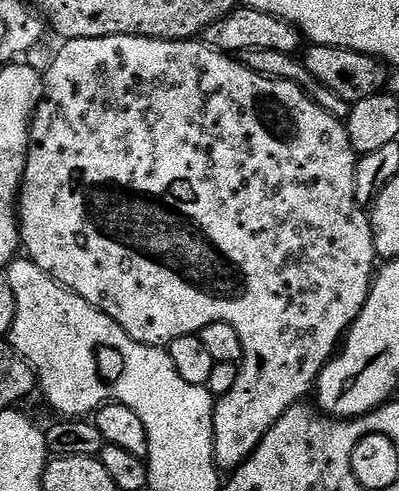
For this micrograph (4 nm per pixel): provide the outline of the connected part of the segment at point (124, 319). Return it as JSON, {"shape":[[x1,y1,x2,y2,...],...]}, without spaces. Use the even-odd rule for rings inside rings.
{"shape":[[109,36,109,37,108,37,108,38,80,38,80,39,79,39,79,40,67,40,67,41,65,41,65,43,63,43,63,44,62,44,62,45,61,45,61,46,62,46,62,47,63,47,63,48,62,48,62,49,60,49,60,50,59,50,59,52,58,52,58,53,56,53,56,54,55,54,55,56,54,56,54,61,52,61,52,62,51,62,51,64,50,64,50,69,48,69,48,70,47,70,47,72,46,72,46,80,45,80,45,79,44,79,44,83,43,83,43,84,42,84,42,101,41,101,41,102,40,102,40,103,38,103,38,108,37,108,37,109,36,109,36,110,35,110,35,111,34,111,34,118,33,118,33,120,31,120,31,121,30,121,30,149,29,149,29,150,28,150,28,154,27,154,27,155,26,155,26,169,25,169,25,170,24,170,24,174,23,174,23,175,22,175,22,187,21,187,21,189,20,189,20,191,19,191,19,193,18,193,18,207,17,207,17,210,18,210,18,223,19,223,19,225,20,225,20,244,21,244,21,247,22,247,22,248,23,248,23,249,24,249,24,252,25,252,25,255,26,255,26,256,27,256,27,257,29,257,29,259,31,259,31,260,33,260,33,262,34,262,34,264,35,264,35,265,36,265,36,266,40,266,40,270,44,270,44,271,45,271,45,272,47,272,47,273,48,273,48,274,49,274,49,275,50,275,50,276,51,276,51,277,52,277,52,279,54,279,54,281,55,281,55,282,56,282,56,283,57,283,57,284,62,284,62,285,64,285,64,286,65,286,65,287,66,287,66,288,67,288,67,289,68,289,68,290,72,290,72,291,73,291,73,292,75,292,75,293,76,293,76,294,77,294,77,296,79,296,79,297,80,297,80,298,84,298,84,302,88,302,88,303,89,303,89,304,91,304,91,305,92,305,92,306,96,306,96,307,97,307,97,308,98,308,98,309,100,309,100,310,101,310,101,312,103,312,103,313,104,313,104,314,108,314,108,318,112,318,112,319,113,319,113,320,115,320,115,322,117,322,117,324,119,324,119,325,120,325,120,326,121,326,121,328,122,328,122,329,124,329,124,330,125,330,125,331,126,331,126,333,128,333,128,334,129,334,129,335,130,335,130,336,131,336,131,337,132,337,132,338,133,338,133,339,134,339,134,340,135,340,135,341,136,341,136,342,140,342,140,343,141,343,141,344,152,344,152,345,155,345,155,346,166,346,166,345,169,345,169,343,170,343,170,341,172,341,172,340,174,340,174,339,175,339,175,338,176,338,176,337,177,337,177,336,179,336,179,334,180,334,180,328,178,328,178,324,195,324,195,326,201,326,201,325,204,325,204,324,211,324,211,323,212,323,212,322,228,322,228,323,229,323,229,324,231,324,231,326,233,326,233,327,234,327,234,329,235,329,235,330,236,330,236,334,240,334,240,342,241,342,241,343,242,343,242,362,241,362,241,365,240,365,240,367,239,367,239,368,238,368,238,369,237,369,237,372,238,372,238,371,239,371,239,372,238,372,238,377,236,377,236,378,235,378,235,380,234,380,234,385,232,385,232,386,231,386,231,388,230,388,230,393,228,393,228,394,227,394,227,396,221,396,221,395,219,395,219,396,218,396,218,397,217,397,217,400,216,400,216,403,215,403,215,405,214,405,214,460,215,460,215,461,216,461,216,463,217,463,217,464,218,464,218,467,219,467,219,469,221,469,221,471,222,471,222,472,223,472,223,473,226,473,226,474,230,474,230,473,233,473,233,471,234,471,234,469,235,469,235,468,238,468,238,467,240,467,240,466,241,466,241,465,242,465,242,463,244,463,244,461,246,461,246,459,247,459,247,458,249,458,249,456,250,456,250,455,251,455,251,454,252,454,252,453,253,453,253,452,255,452,255,451,256,451,256,450,257,450,257,448,258,448,258,447,259,447,259,446,260,446,260,442,261,442,261,441,262,441,262,439,263,439,263,438,264,438,264,434,268,434,268,430,269,430,269,429,270,429,270,427,271,427,271,426,272,426,272,425,274,425,274,423,276,423,276,421,278,421,278,419,280,419,280,417,281,417,281,416,283,416,283,415,284,415,284,414,285,414,285,412,286,412,286,411,287,411,287,410,289,410,289,409,290,409,290,407,291,407,291,406,293,406,293,404,301,404,301,403,303,403,303,401,305,401,305,400,306,400,306,399,307,399,307,397,309,397,309,396,306,396,306,395,308,395,308,394,309,394,309,392,310,392,310,395,311,395,311,393,313,393,313,392,314,392,314,391,315,391,315,388,316,388,316,385,317,385,317,382,318,382,318,376,319,376,319,375,320,375,320,374,321,374,321,372,322,372,322,367,324,367,324,366,325,366,325,365,326,365,326,363,328,363,328,361,330,361,330,357,331,357,331,356,333,356,333,355,335,355,335,352,336,352,336,349,337,349,337,348,338,348,338,347,339,347,339,344,340,344,340,341,341,341,341,340,342,340,342,339,343,339,343,337,345,337,345,335,346,335,346,333,347,333,347,332,349,332,349,331,350,331,350,327,352,327,352,325,353,325,353,324,354,324,354,323,355,323,355,322,356,322,356,318,357,318,357,317,358,317,358,315,359,315,359,314,360,314,360,310,364,310,364,306,365,306,365,305,366,305,366,299,367,299,367,298,368,298,368,294,369,294,369,293,370,293,370,286,371,286,371,283,372,283,372,281,373,281,373,279,374,279,374,277,375,277,375,275,376,275,376,264,375,264,375,268,374,268,374,260,375,260,375,261,376,261,376,253,375,253,375,250,374,250,374,235,373,235,373,234,372,234,372,226,371,226,371,225,370,225,370,218,369,218,369,215,368,215,368,212,367,212,367,209,365,209,365,208,361,208,361,207,360,207,360,205,359,205,359,204,358,204,358,203,357,203,357,202,356,202,356,194,355,194,355,193,354,193,354,171,355,171,355,170,356,170,356,166,357,166,357,165,358,165,358,162,357,162,357,159,356,159,356,153,355,153,355,150,354,150,354,147,353,147,353,146,352,146,352,142,351,142,351,141,350,141,350,139,349,139,349,138,348,138,348,134,347,134,347,133,346,133,346,125,345,125,345,123,343,123,343,121,341,121,341,120,338,120,338,119,336,119,336,118,335,118,335,117,334,117,334,115,332,115,332,114,331,114,331,112,329,112,329,111,328,111,328,110,324,110,324,109,323,109,323,108,321,108,321,106,320,106,320,105,319,105,319,104,318,104,318,103,316,103,316,102,315,102,315,101,314,101,314,100,313,100,313,99,312,99,312,98,311,98,311,97,310,97,310,96,307,96,307,94,306,94,306,89,304,89,304,88,301,88,301,87,300,87,300,86,299,86,299,84,294,84,294,83,293,83,293,82,292,82,292,81,291,81,291,80,273,80,273,79,272,79,272,77,271,77,271,76,261,76,261,75,260,75,260,74,256,74,256,73,255,73,255,72,253,72,253,71,252,71,252,70,248,70,248,69,247,69,247,68,245,68,245,67,244,67,244,66,243,66,243,64,242,64,242,63,241,63,241,62,239,62,239,61,238,61,238,60,237,60,237,59,235,59,235,57,234,57,234,56,233,56,233,55,230,55,230,54,227,54,227,53,224,53,224,52,217,52,217,50,216,50,216,49,215,49,215,48,209,48,209,47,208,47,208,46,207,46,207,45,206,45,206,44,205,44,205,42,199,42,199,41,198,41,198,40,197,40,197,39,192,39,192,40,153,40,153,39,152,39,152,38,144,38,144,37,143,37,143,36]]}

